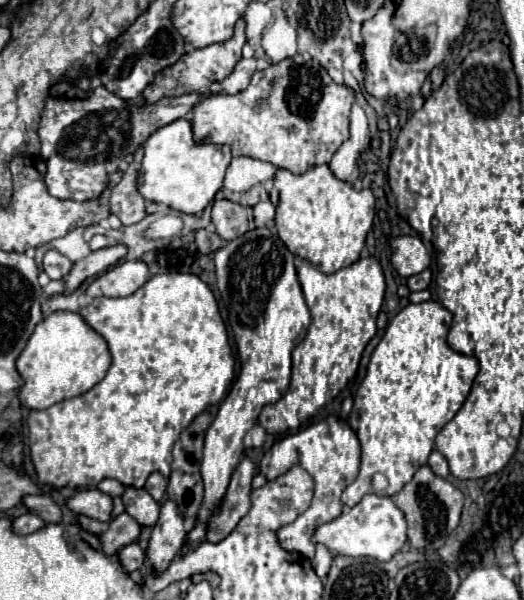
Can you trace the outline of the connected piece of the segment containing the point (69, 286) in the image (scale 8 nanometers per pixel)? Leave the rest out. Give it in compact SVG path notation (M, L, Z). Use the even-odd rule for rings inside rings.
M114 244L96 252L90 252L86 258L82 258L80 262L76 262L70 270L70 274L64 278L66 290L64 294L72 294L74 290L80 288L80 284L86 278L98 276L100 272L106 272L110 266L114 266L118 260L122 260L126 256L126 246L122 244Z

